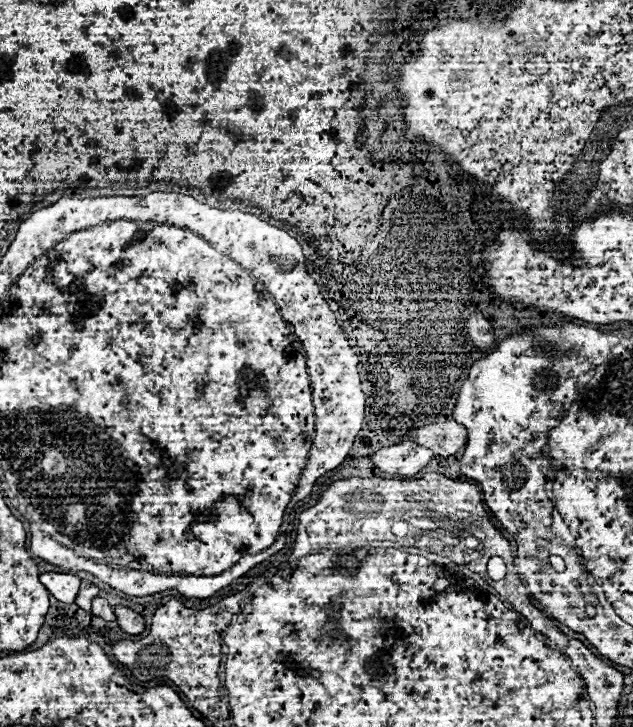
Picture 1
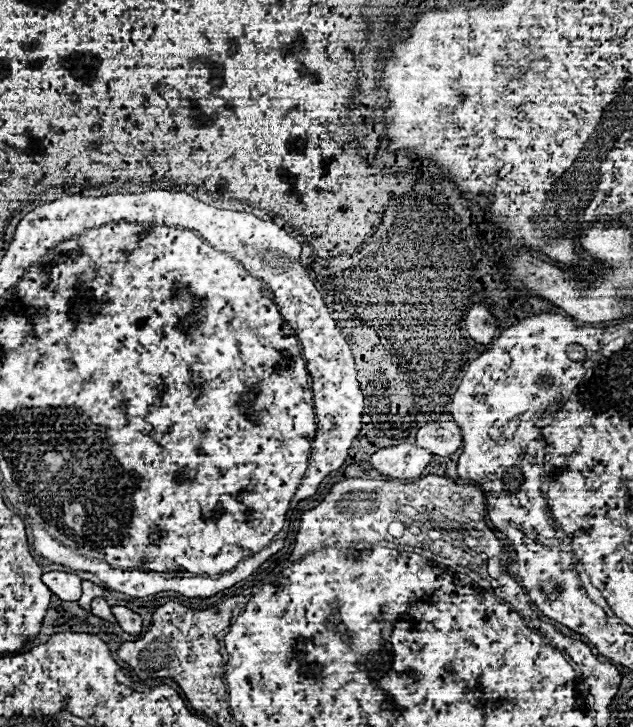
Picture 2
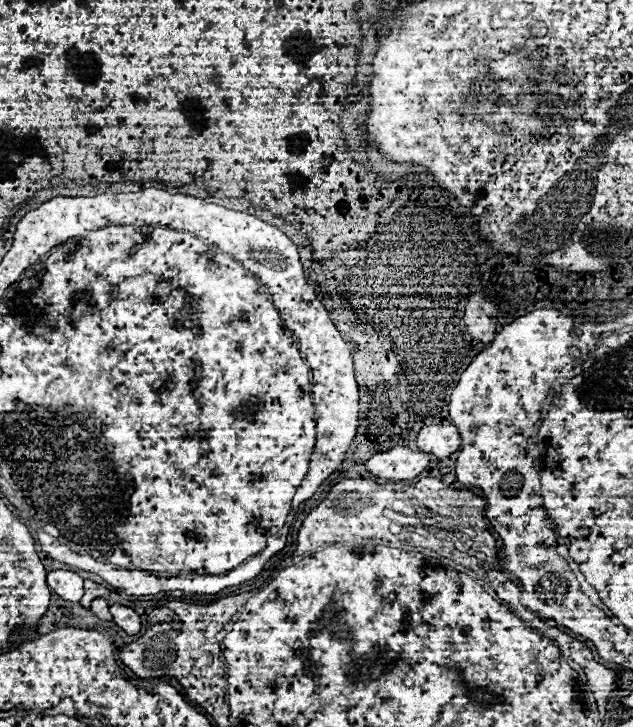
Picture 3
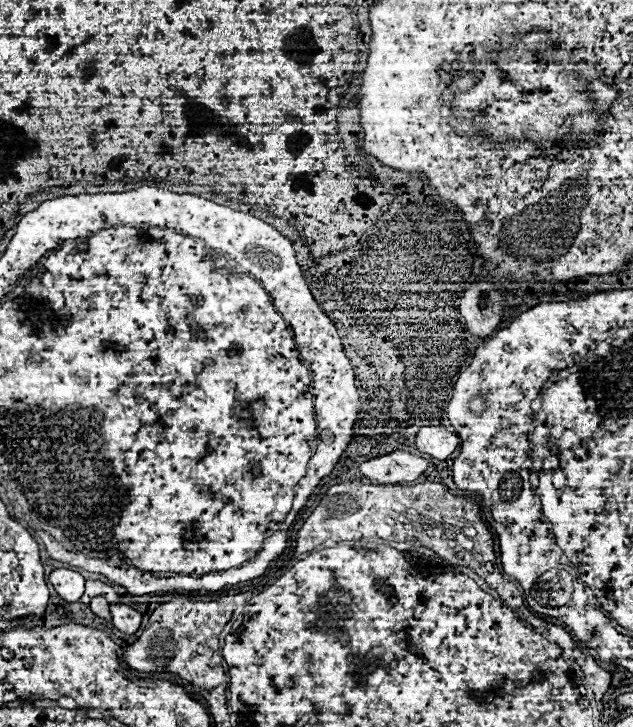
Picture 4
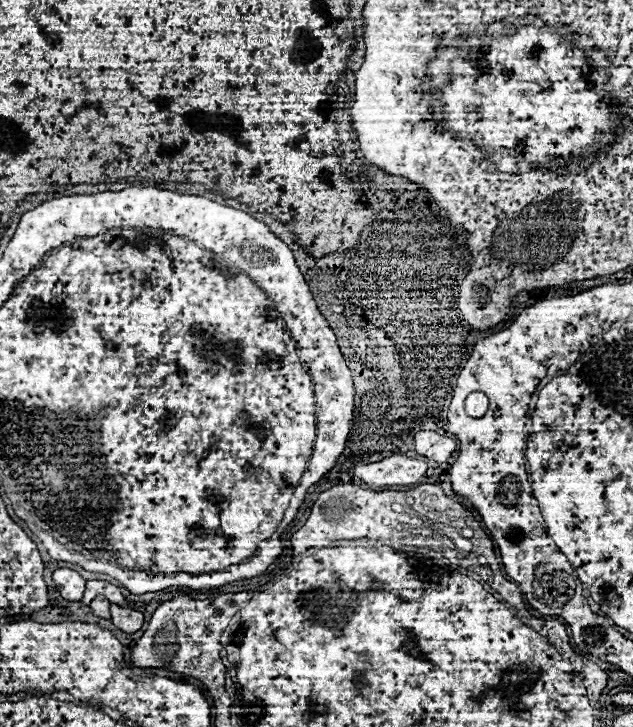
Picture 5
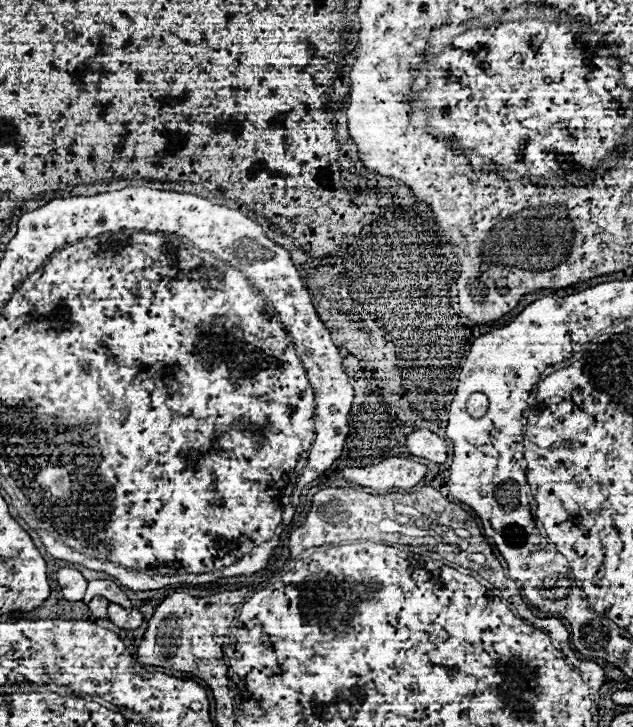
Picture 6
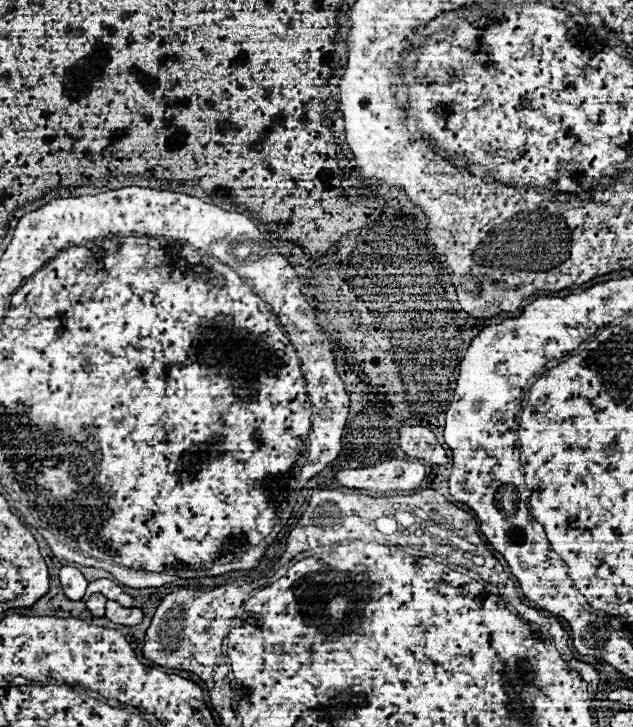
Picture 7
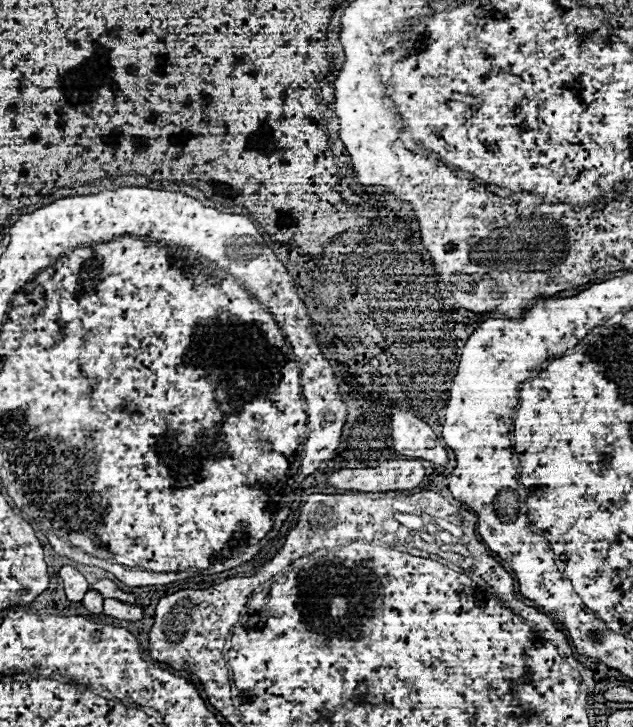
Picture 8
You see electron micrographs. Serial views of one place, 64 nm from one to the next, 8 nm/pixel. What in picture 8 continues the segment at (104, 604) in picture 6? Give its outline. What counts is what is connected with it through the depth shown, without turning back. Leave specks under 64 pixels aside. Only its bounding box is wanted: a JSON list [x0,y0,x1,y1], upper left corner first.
[82,590,102,614]

